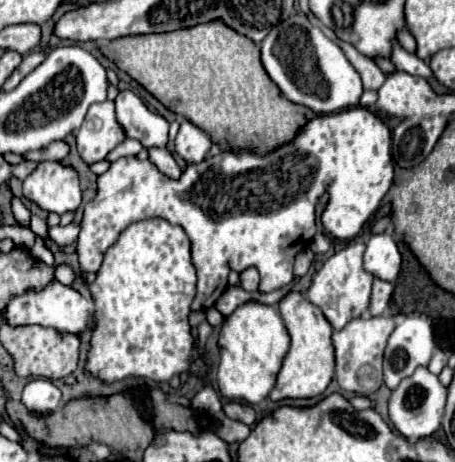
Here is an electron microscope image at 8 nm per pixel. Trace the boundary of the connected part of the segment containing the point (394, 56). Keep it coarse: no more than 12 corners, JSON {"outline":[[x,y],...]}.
{"outline":[[391,41],[391,61],[397,71],[431,77],[429,65]]}

